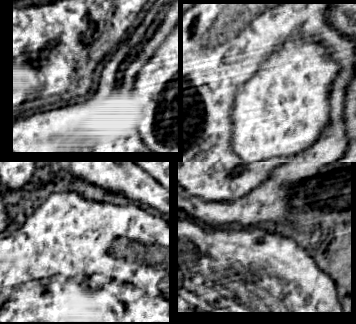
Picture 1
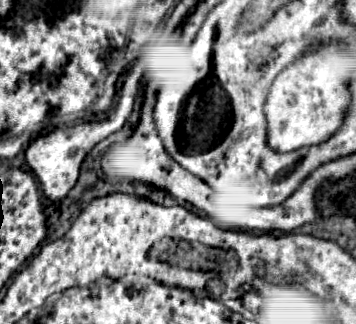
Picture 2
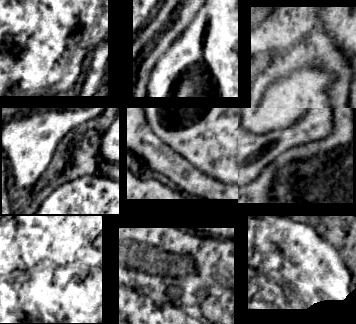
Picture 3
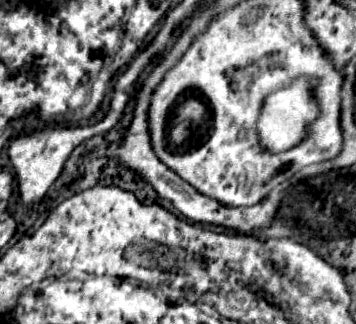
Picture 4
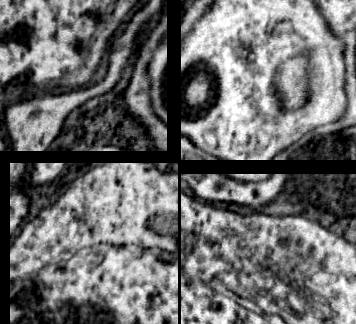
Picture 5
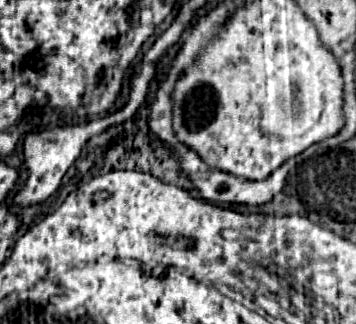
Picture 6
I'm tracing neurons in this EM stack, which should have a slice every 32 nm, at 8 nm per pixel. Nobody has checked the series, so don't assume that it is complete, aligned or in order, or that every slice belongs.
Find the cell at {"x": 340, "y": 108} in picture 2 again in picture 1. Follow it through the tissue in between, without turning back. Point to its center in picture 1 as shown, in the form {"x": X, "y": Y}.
{"x": 286, "y": 104}

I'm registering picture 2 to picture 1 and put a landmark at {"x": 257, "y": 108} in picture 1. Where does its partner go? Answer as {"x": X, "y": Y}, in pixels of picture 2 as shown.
{"x": 285, "y": 101}

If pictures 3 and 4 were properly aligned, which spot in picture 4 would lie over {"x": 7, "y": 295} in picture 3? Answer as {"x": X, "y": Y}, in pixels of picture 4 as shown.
{"x": 35, "y": 307}

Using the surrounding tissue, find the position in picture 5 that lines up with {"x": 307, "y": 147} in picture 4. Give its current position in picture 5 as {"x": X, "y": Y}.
{"x": 317, "y": 111}

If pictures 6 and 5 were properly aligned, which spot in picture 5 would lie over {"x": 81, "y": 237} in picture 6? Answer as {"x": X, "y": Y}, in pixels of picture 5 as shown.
{"x": 85, "y": 222}

